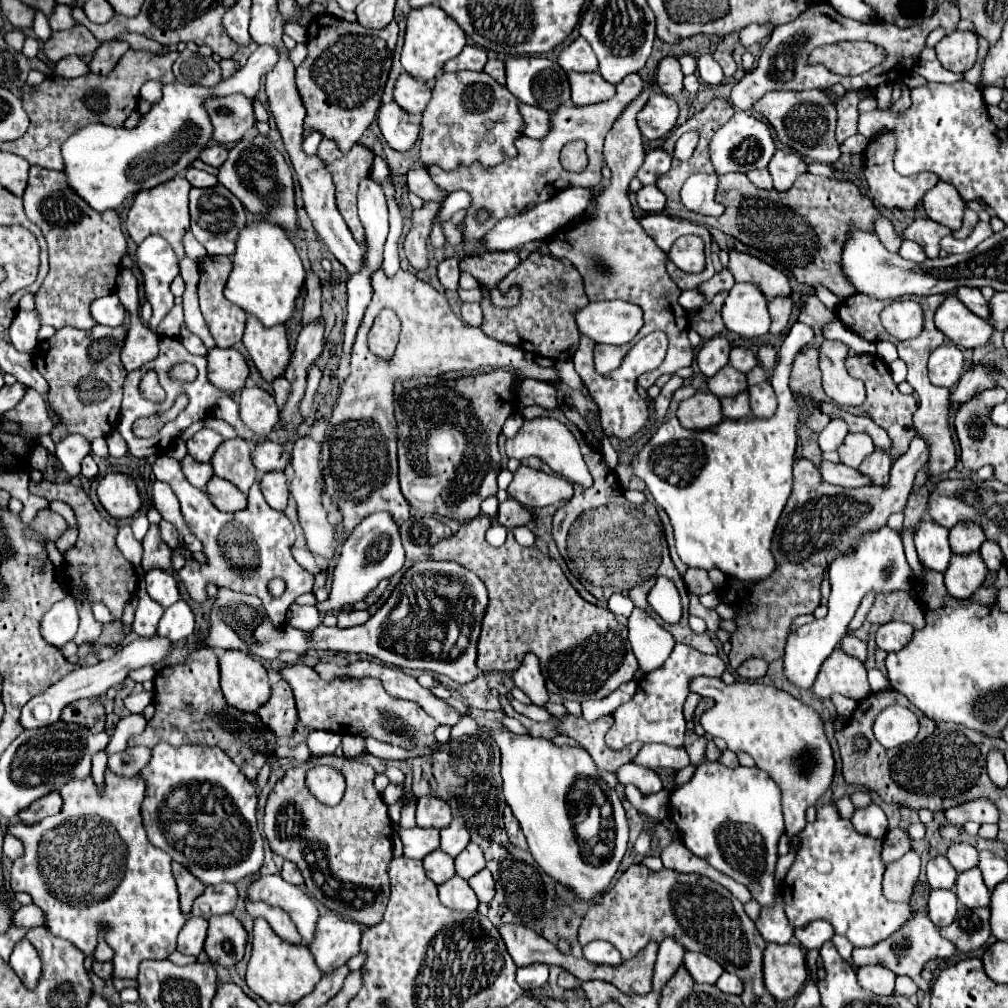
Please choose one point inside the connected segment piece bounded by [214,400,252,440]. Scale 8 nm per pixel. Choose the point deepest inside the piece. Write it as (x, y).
(226, 409)

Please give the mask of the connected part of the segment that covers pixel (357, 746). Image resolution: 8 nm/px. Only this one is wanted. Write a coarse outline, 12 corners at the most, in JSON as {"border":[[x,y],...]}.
{"border":[[344,736],[342,748],[346,758],[364,752],[362,736]]}

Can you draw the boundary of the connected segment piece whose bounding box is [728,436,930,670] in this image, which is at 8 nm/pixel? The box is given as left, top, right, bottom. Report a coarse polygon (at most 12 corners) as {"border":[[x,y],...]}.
{"border":[[916,436],[886,486],[834,486],[794,462],[766,580],[740,584],[732,670],[782,658],[838,554],[904,510]]}

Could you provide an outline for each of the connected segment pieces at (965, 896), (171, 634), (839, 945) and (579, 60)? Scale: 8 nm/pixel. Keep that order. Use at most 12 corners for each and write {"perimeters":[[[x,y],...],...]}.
{"perimeters":[[[978,868],[958,874],[954,892],[966,908],[990,902]],[[184,600],[168,606],[156,634],[172,642],[194,634],[194,614]],[[838,936],[832,938],[836,950],[844,960],[850,960],[854,946],[848,938]],[[584,38],[558,56],[566,72],[594,72],[598,60]]]}

